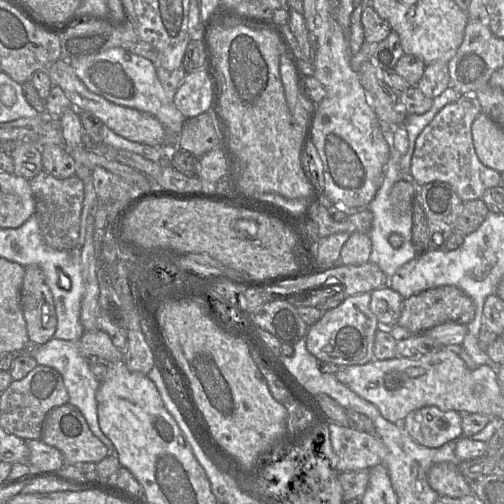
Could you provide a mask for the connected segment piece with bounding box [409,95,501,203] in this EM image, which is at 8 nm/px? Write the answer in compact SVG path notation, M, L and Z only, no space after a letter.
M461 95L457 101L444 106L423 129L415 142L409 172L409 178L417 187L431 182L447 184L464 203L481 199L487 189L499 186L501 174L482 165L475 152L472 125L480 113L482 108L475 95Z

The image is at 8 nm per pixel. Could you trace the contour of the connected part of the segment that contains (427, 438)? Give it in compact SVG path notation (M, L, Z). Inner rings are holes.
M427 406L410 412L403 420L403 428L418 444L438 448L463 436L461 414Z

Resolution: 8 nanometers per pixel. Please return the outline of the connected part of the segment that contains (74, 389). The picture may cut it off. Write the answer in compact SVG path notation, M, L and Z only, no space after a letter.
M52 338L39 346L34 359L38 365L55 369L61 376L68 392L69 402L78 408L85 417L91 432L99 438L108 448L108 454L117 456L117 451L111 440L102 432L98 422L96 392L100 382L90 370L88 360L79 351L77 342Z

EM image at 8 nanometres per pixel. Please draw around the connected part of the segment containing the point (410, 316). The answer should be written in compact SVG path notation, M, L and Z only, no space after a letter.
M452 285L428 289L403 299L400 307L398 325L409 329L413 334L423 332L444 324L468 325L474 318L475 305L472 299L460 288Z

